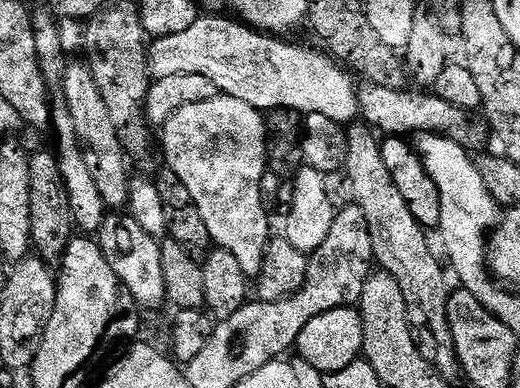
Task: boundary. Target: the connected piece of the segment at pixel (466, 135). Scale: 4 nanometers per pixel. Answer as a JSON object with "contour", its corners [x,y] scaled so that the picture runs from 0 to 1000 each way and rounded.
{"contour":[[[723,216],[694,224],[688,245],[698,317],[713,325],[725,343],[737,345],[740,353],[792,356],[802,345],[821,345],[865,356],[865,366],[881,366],[881,376],[902,387],[937,376],[938,361],[942,363],[942,322],[929,296],[881,284],[881,273],[865,273],[865,263],[850,263],[850,253],[842,253],[837,242],[813,247],[808,237],[813,235],[779,232],[767,237],[748,227],[729,227]]]}

